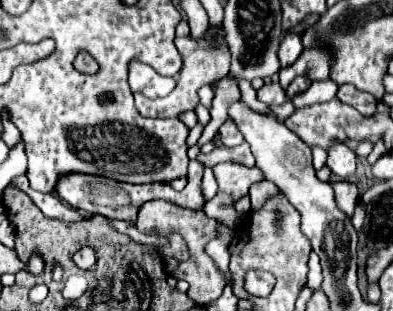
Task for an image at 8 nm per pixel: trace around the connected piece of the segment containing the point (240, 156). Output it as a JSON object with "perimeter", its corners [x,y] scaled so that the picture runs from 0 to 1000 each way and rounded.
{"perimeter":[[[628,460],[601,473],[570,469],[565,476],[547,476],[547,482],[532,489],[532,495],[517,495],[517,489],[511,489],[511,495],[501,502],[501,514],[511,514],[511,527],[517,527],[522,540],[542,540],[547,527],[573,521],[573,514],[598,514],[598,521],[608,521],[608,527],[618,527],[618,534],[628,537],[649,534],[649,508]]]}

